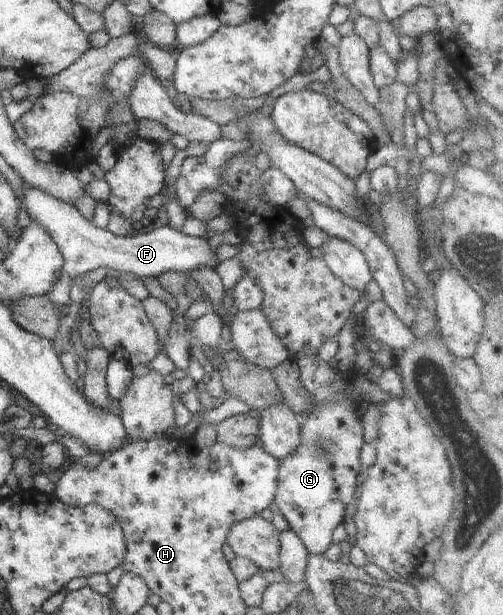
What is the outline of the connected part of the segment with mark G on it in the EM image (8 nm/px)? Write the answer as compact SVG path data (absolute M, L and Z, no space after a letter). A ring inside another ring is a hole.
M299 357L295 361L299 366L300 380L303 387L313 397L311 411L305 415L301 424L301 445L281 461L277 478L275 505L287 520L309 554L324 555L331 547L331 535L337 525L344 521L345 509L357 500L361 466L361 449L363 449L362 415L359 412L359 395L353 385L347 385L353 374L343 374L327 361L313 357ZM343 379L345 379L345 397L343 401Z

